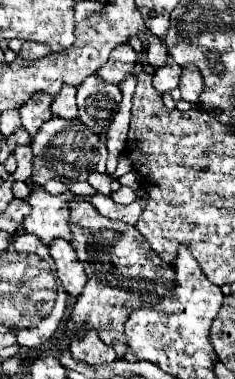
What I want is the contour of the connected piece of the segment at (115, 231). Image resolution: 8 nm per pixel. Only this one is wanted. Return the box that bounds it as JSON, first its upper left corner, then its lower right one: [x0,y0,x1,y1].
[67,201,175,359]

